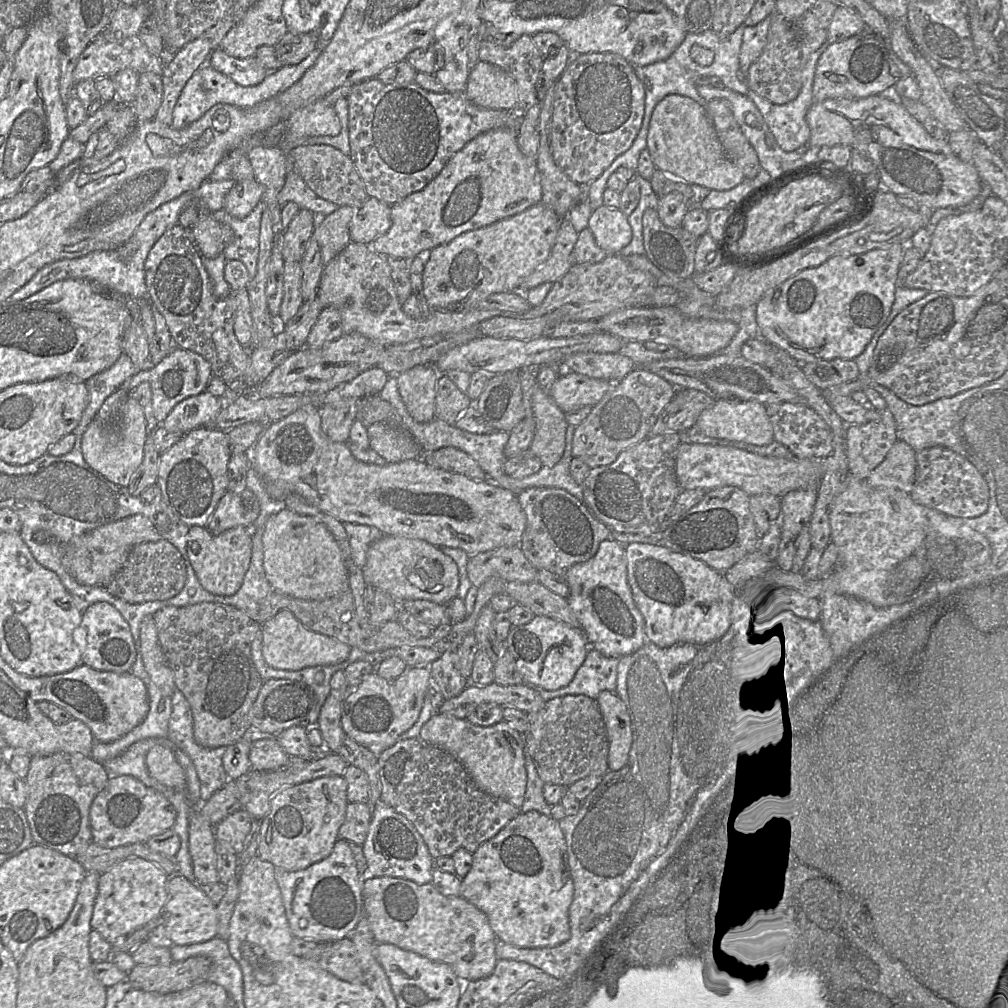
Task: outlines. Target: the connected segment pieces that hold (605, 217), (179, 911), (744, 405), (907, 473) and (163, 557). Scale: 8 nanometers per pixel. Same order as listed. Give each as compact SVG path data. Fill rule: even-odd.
M601 205L592 211L587 227L592 231L597 245L609 255L618 254L632 240L632 229L628 217L619 208Z
M177 872L169 877L167 890L167 901L160 915L160 923L164 926L173 945L202 943L217 937L217 905L199 888Z
M717 399L714 405L704 410L695 425L701 434L728 441L744 442L753 445L768 445L774 441L771 421L766 406L755 400Z
M898 439L885 459L866 479L874 488L893 488L910 493L916 471L916 451L903 440Z
M160 539L135 545L122 567L105 587L112 596L131 604L139 604L172 598L182 590L185 581L186 567L181 553L169 541Z

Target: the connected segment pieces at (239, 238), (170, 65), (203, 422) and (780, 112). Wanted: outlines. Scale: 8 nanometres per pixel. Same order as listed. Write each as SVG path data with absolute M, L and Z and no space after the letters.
M260 201L245 218L239 219L224 209L212 212L218 222L225 224L233 231L233 238L224 248L223 255L227 261L238 260L244 264L250 280L255 277L259 254L260 223L263 211L267 208L264 201Z
M197 38L170 57L164 67L163 99L155 118L171 126L172 112L189 78L205 64L212 52L212 44L206 38Z
M203 391L176 404L161 425L169 432L182 434L199 427L213 427L224 404L225 398Z
M826 40L818 50L812 53L803 70L803 84L798 96L790 102L785 104L774 104L767 99L759 96L752 90L748 90L747 96L754 102L759 112L762 114L765 122L767 123L771 133L773 134L779 147L786 151L792 152L799 147L807 144L810 137L810 129L806 121L806 114L810 106L814 103L812 86L815 74L816 64L821 54L829 46Z

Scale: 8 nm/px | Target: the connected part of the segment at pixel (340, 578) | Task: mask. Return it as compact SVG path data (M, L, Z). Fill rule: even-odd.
M284 508L271 515L263 532L263 567L273 590L306 600L325 600L350 590L341 550L327 527L311 516Z

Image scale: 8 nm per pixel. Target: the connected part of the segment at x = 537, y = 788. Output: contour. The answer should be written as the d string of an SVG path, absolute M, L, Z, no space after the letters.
M520 734L520 736L524 743L524 759L527 773L526 792L524 796L524 803L520 808L520 812L526 813L529 811L537 811L550 817L551 806L543 797L544 782L538 776L535 765L527 752L525 735Z

